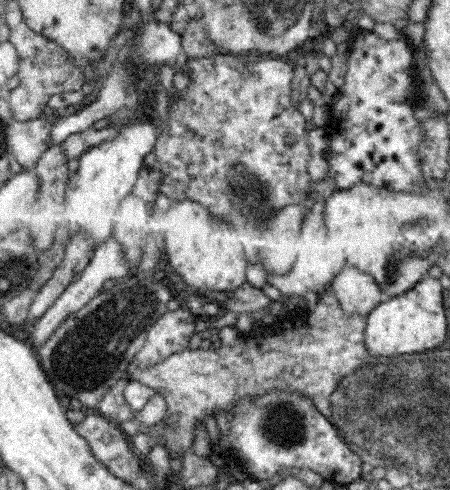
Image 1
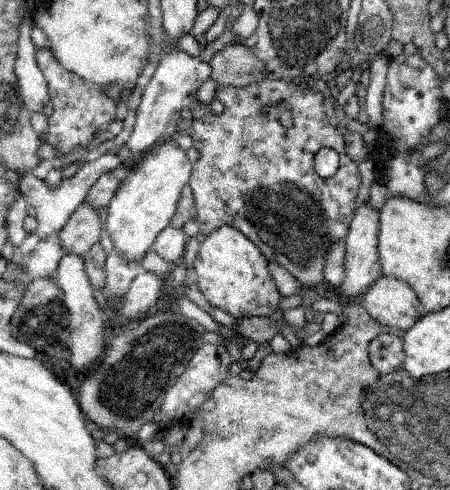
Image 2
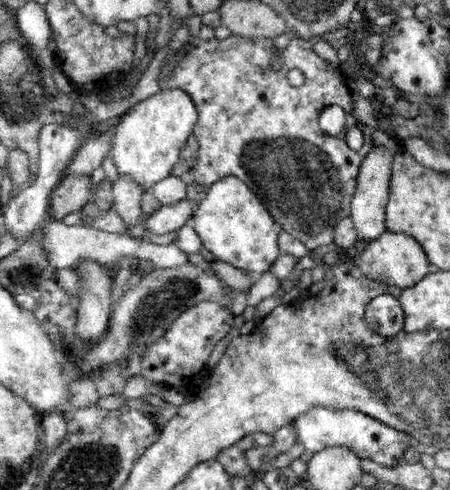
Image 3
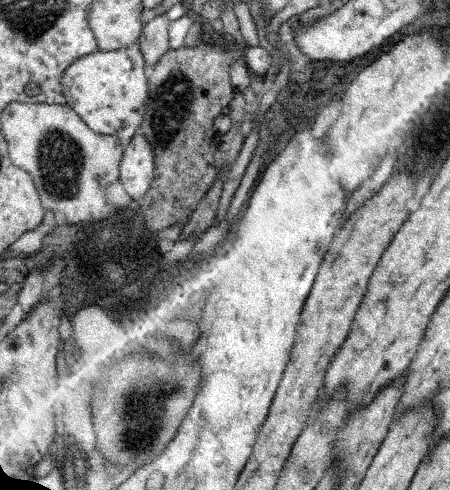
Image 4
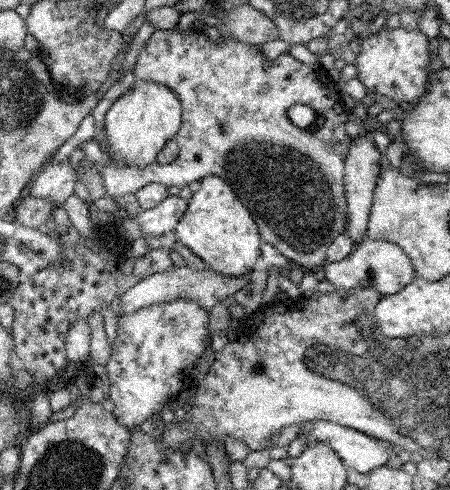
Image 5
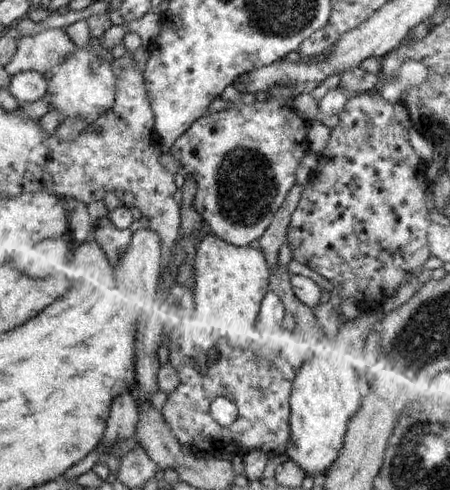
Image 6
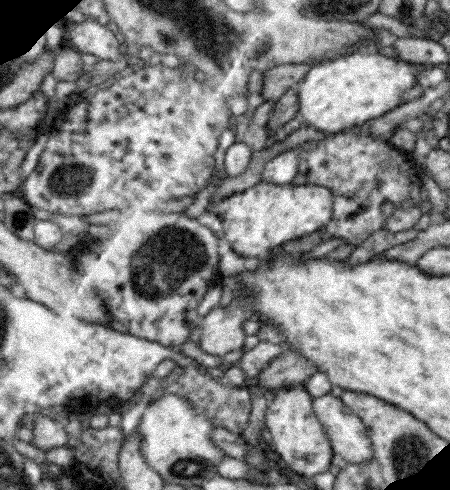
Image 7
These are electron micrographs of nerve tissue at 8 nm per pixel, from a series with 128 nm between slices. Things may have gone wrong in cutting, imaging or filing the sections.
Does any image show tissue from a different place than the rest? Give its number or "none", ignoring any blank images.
4

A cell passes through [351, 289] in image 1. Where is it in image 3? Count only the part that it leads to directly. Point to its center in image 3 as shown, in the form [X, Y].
[398, 260]

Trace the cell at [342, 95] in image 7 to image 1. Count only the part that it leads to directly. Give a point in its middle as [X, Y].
[107, 174]

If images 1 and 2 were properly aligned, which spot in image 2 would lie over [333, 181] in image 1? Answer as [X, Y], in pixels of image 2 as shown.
[369, 205]

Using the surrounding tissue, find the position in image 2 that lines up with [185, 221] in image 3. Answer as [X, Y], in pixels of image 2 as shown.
[184, 267]

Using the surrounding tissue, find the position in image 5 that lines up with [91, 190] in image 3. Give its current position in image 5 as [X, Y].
[73, 196]

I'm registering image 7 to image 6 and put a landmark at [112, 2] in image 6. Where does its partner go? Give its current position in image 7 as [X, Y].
[64, 459]

